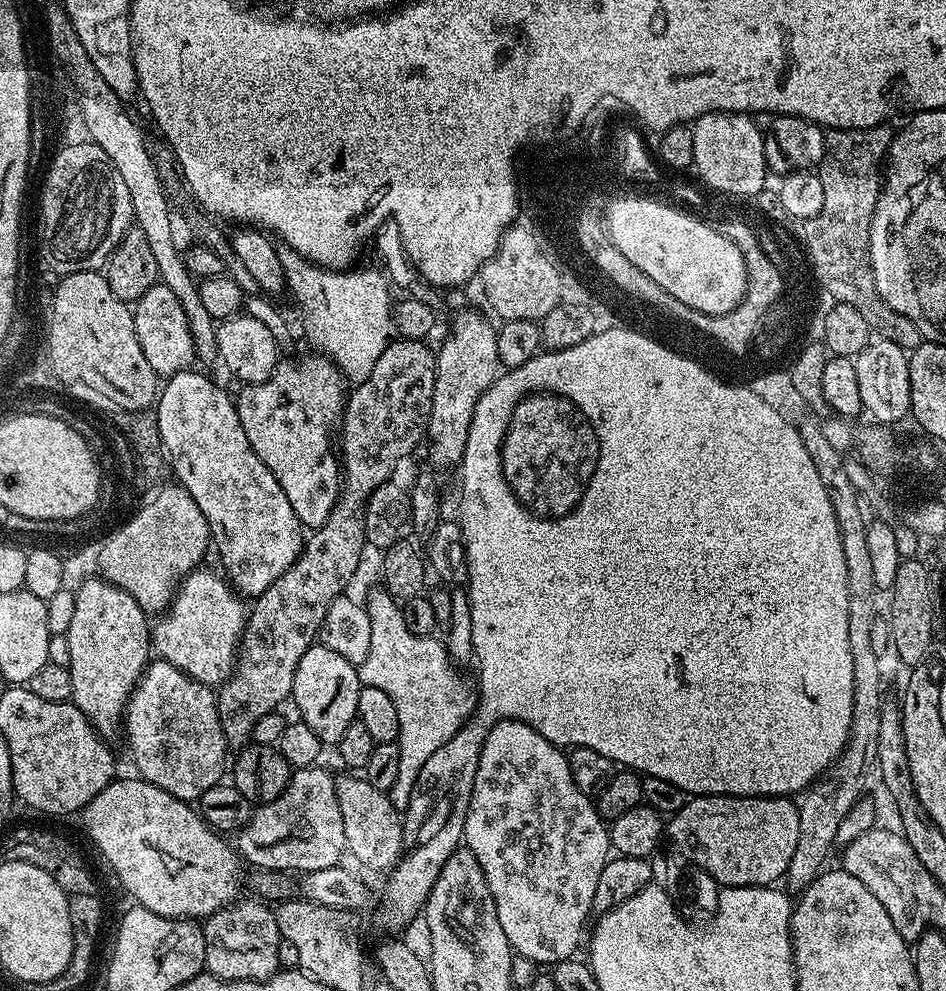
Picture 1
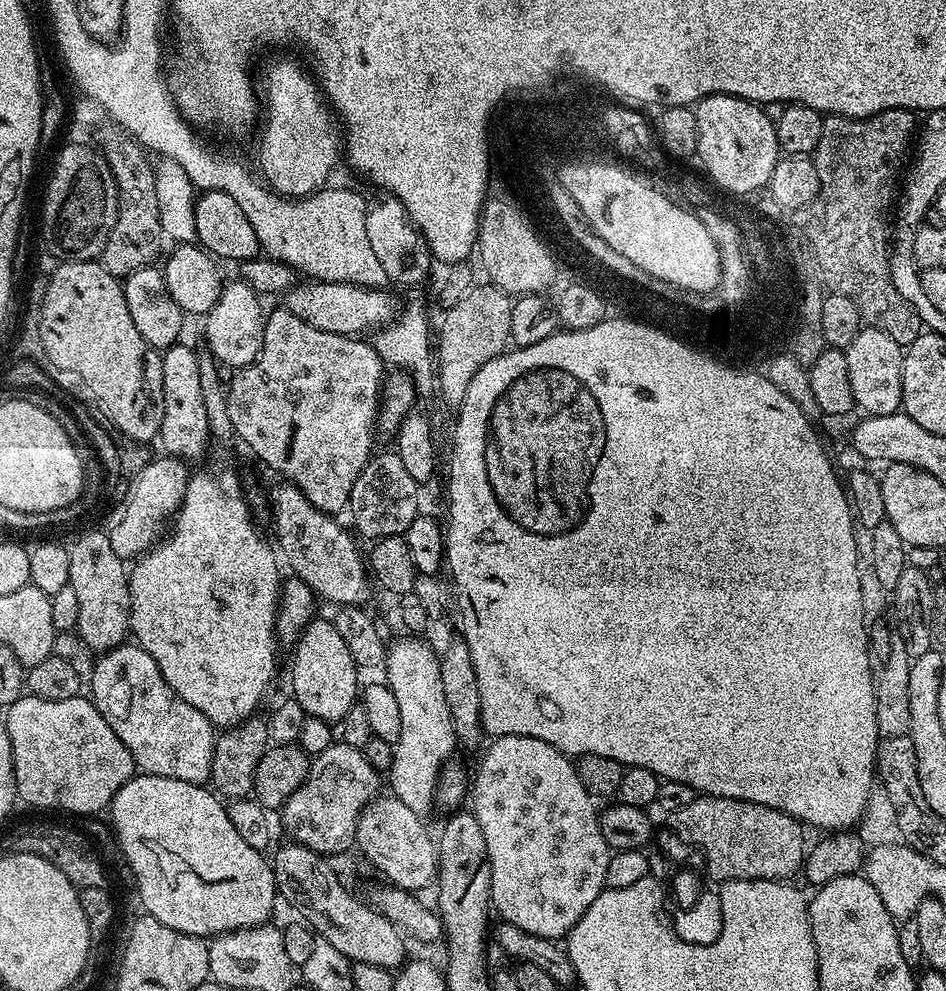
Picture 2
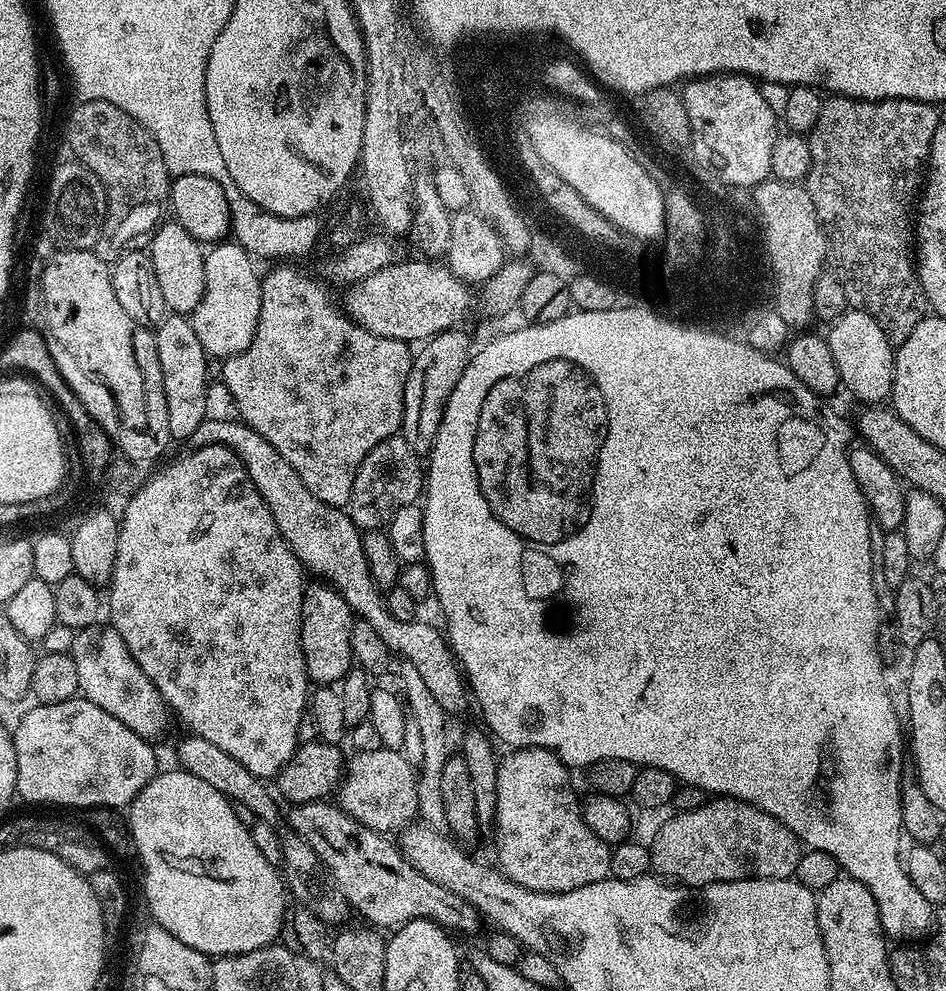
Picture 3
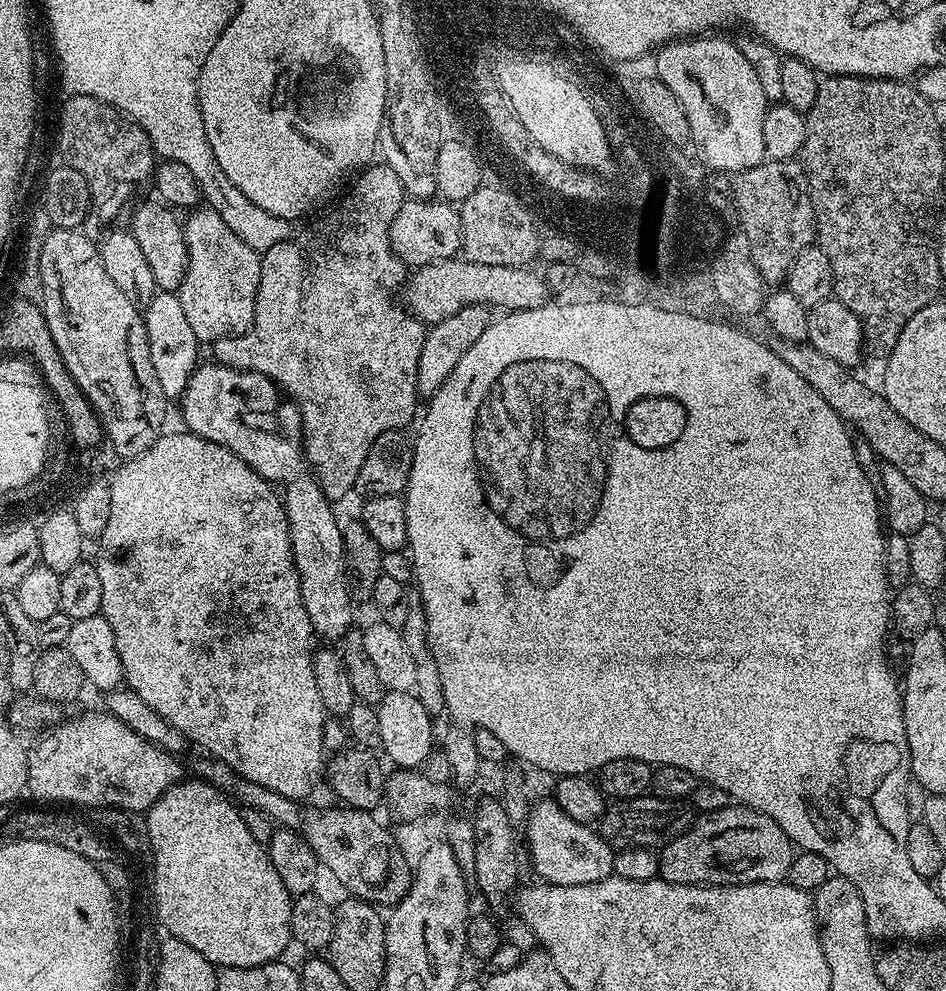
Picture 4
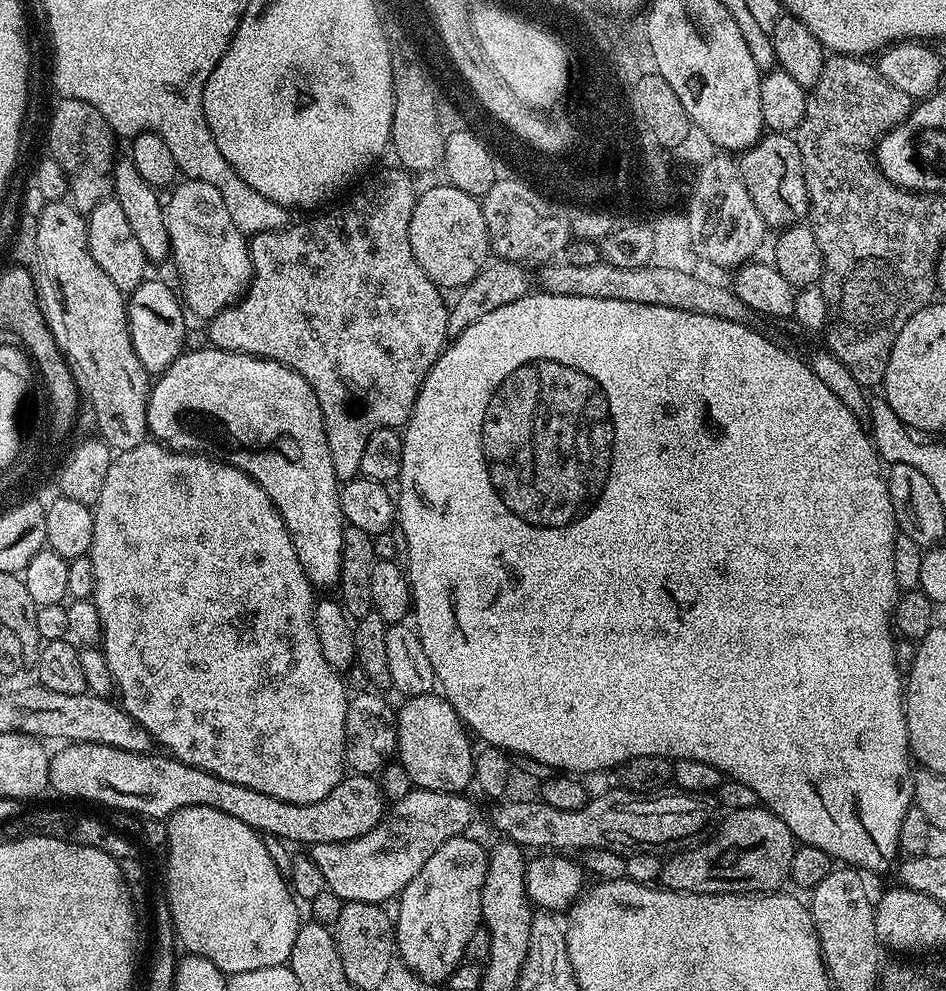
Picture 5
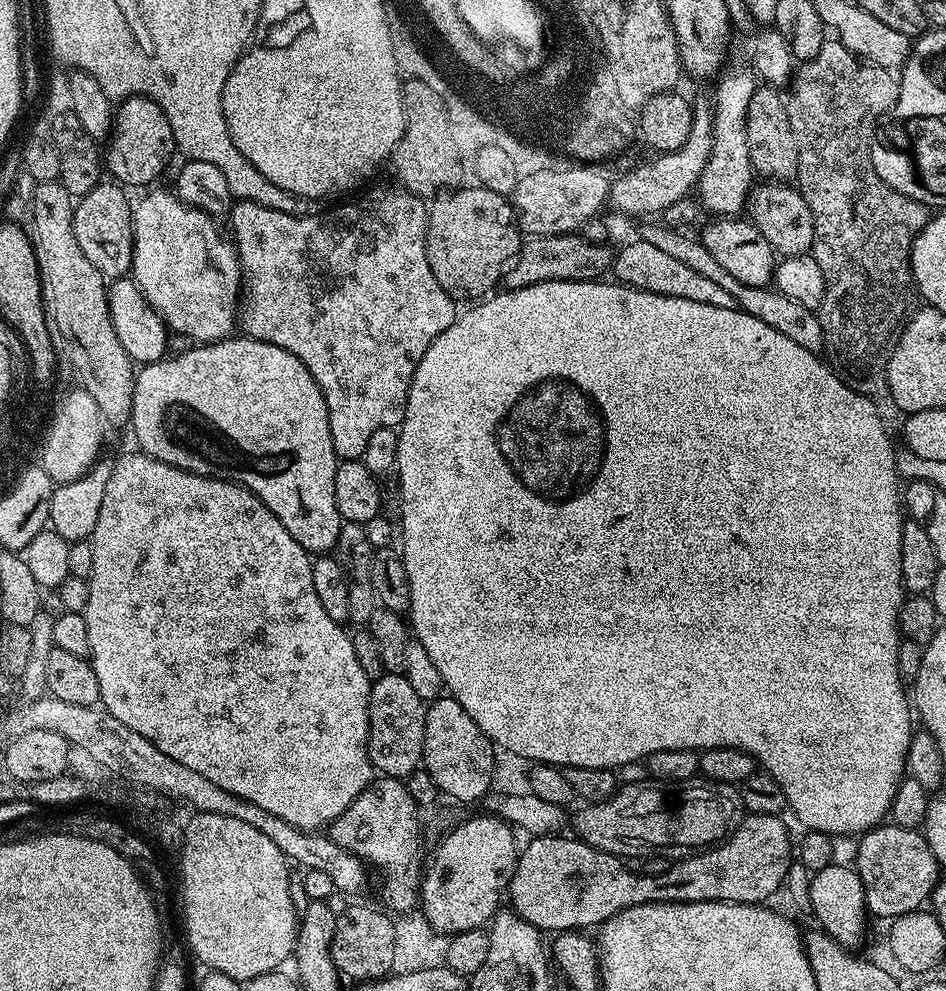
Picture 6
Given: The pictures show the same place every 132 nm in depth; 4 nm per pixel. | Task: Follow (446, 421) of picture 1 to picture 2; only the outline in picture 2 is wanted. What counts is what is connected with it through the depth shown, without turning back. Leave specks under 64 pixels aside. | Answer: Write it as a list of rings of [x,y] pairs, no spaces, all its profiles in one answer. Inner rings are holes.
[[[484,282],[484,285],[473,286],[469,289],[468,293],[456,305],[449,307],[444,313],[444,321],[440,324],[440,341],[435,341],[434,344],[434,372],[438,377],[438,384],[440,380],[440,396],[445,400],[446,403],[452,404],[452,406],[459,406],[464,401],[464,395],[466,390],[470,386],[470,382],[474,378],[474,374],[478,374],[478,370],[482,366],[486,366],[486,362],[490,362],[495,356],[499,356],[501,352],[505,351],[510,344],[510,310],[512,309],[513,297],[509,296],[508,293],[503,292],[500,288],[497,288],[495,284],[491,282]]]

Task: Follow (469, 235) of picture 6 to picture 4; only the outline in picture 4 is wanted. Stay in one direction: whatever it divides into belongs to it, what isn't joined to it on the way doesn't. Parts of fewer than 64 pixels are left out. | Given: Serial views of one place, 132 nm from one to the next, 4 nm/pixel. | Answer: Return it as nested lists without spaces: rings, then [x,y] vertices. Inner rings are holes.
[[[408,198],[398,214],[394,214],[394,222],[390,226],[390,246],[403,264],[415,270],[424,264],[453,259],[461,251],[460,227],[459,211],[451,203],[436,198]]]

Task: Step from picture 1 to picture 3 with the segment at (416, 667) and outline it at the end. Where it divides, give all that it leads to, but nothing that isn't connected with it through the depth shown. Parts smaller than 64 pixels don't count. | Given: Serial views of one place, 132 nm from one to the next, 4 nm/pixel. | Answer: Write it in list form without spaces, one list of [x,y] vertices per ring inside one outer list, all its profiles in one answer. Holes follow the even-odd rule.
[[[404,668],[404,692],[403,699],[406,701],[407,711],[410,713],[414,732],[420,735],[420,752],[424,755],[424,774],[419,777],[417,786],[418,794],[418,816],[429,828],[443,829],[446,825],[446,810],[442,806],[442,766],[446,766],[450,749],[448,749],[448,724],[446,715],[438,701],[430,694],[428,687],[418,676],[416,669]]]

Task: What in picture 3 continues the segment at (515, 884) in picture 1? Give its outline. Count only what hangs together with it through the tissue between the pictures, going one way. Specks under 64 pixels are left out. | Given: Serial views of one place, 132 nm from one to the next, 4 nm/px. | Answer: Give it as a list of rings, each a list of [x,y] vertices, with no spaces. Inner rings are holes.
[[[518,748],[507,754],[509,756],[505,760],[503,757],[498,763],[498,806],[494,821],[497,860],[495,863],[504,876],[516,882],[518,886],[526,886],[535,892],[565,892],[566,890],[574,890],[578,886],[586,886],[590,882],[609,879],[612,848],[606,842],[602,842],[602,838],[598,838],[598,834],[594,834],[594,830],[590,830],[590,826],[586,826],[581,801],[579,799],[576,801],[576,792],[572,789],[571,782],[568,781],[568,775],[570,775],[568,765],[563,764],[555,754],[545,748]]]

